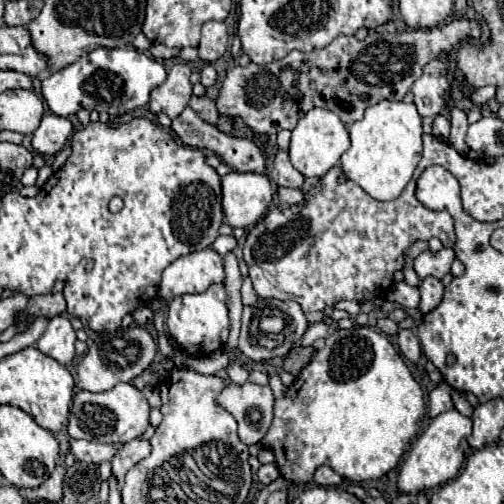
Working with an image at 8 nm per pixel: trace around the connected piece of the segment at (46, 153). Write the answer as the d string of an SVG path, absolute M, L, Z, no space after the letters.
M53 113L45 115L37 131L33 133L33 147L45 159L51 159L57 151L63 149L71 131L73 131L73 123L69 119L53 115Z

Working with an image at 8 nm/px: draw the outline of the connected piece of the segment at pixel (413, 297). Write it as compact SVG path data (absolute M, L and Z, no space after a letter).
M395 283L391 287L391 291L387 293L387 299L393 303L399 303L405 309L411 309L411 307L419 305L419 289L409 287L407 283Z

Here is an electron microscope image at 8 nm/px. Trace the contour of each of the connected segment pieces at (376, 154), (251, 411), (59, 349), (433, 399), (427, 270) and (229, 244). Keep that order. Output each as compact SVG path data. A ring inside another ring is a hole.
M379 101L365 109L363 119L351 123L351 147L341 155L345 175L355 181L367 195L377 201L389 201L401 195L419 163L421 145L421 117L413 103Z
M227 381L227 387L217 397L219 405L223 405L239 425L239 439L245 445L255 445L261 441L273 419L273 391L269 385L235 385Z
M57 315L49 321L47 331L37 341L37 349L55 361L67 365L75 357L75 329L71 327L69 319L63 315Z
M441 381L429 395L429 415L431 417L437 417L439 413L447 411L453 407L453 401L451 401L451 387Z
M441 249L439 253L425 251L415 259L413 267L415 267L419 279L425 279L427 275L433 275L433 277L441 279L443 275L447 275L451 271L453 259L455 259L455 251L453 249Z
M217 237L217 241L215 241L211 247L213 247L215 251L219 251L221 255L225 255L225 253L233 251L233 249L235 249L235 245L237 245L235 237Z

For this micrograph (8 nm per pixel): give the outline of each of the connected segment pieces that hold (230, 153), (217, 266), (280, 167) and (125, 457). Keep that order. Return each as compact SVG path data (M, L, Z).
M185 107L181 115L177 115L171 123L171 129L175 131L175 135L179 137L179 141L183 141L185 145L197 147L197 149L211 149L215 151L227 165L235 167L237 171L251 171L251 173L263 173L265 169L265 157L261 153L261 149L249 141L249 139L239 139L235 135L225 135L221 133L217 127L205 123L191 107Z
M207 247L203 251L183 255L177 261L173 261L163 271L157 293L161 299L169 303L173 297L185 293L203 293L207 291L207 287L223 279L223 257L215 253L211 247Z
M283 149L275 153L273 181L281 187L301 187L303 185L303 175L289 163L289 155Z
M135 439L127 445L123 445L115 457L111 459L111 473L113 477L117 479L117 483L123 483L127 471L139 463L143 457L147 457L147 453L151 453L151 445L149 441L141 441L141 439Z

